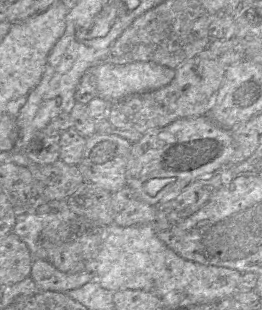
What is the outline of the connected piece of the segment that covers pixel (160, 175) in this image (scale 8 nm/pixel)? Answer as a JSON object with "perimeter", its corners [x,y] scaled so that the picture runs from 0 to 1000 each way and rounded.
{"perimeter":[[[794,371],[683,381],[637,406],[580,416],[508,461],[489,513],[481,581],[527,635],[599,665],[668,639],[714,597],[752,574],[836,552],[882,523],[893,455],[882,419],[817,394]]]}

